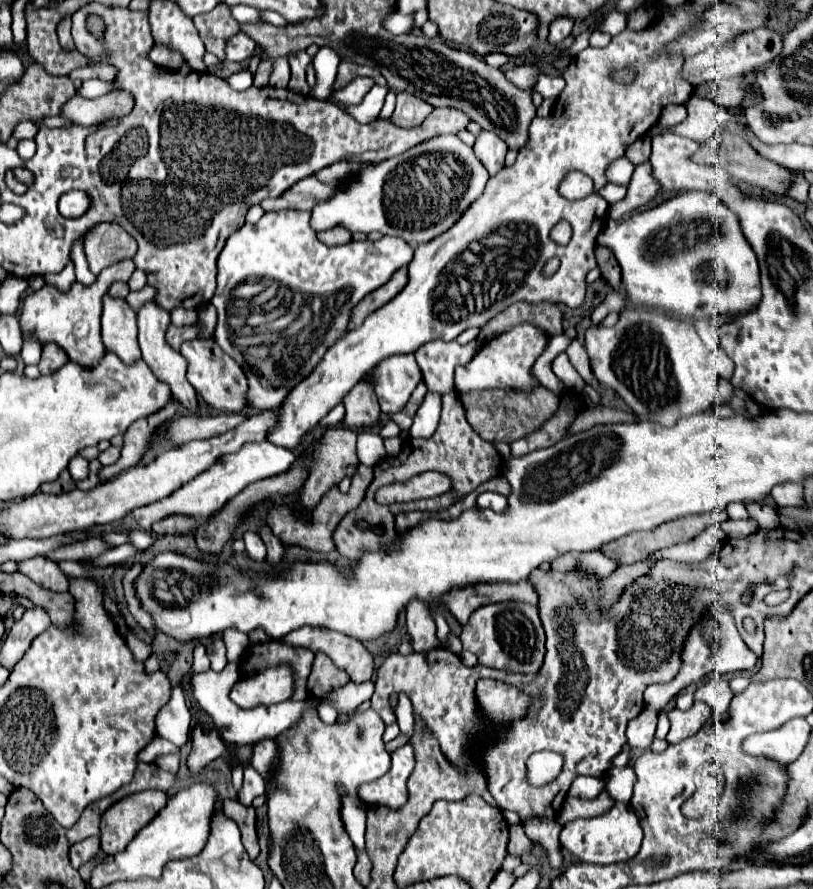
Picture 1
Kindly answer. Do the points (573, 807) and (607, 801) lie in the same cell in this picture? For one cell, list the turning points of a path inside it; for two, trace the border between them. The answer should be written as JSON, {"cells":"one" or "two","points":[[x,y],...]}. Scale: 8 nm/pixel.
{"cells":"one","points":[[590,807]]}

